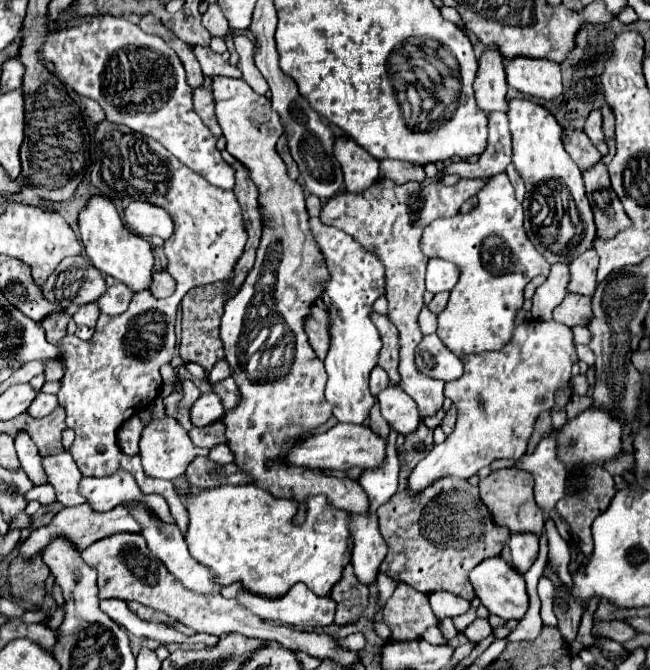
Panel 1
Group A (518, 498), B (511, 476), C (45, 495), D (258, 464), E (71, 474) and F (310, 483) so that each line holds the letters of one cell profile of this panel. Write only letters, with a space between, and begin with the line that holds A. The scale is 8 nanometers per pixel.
A B
C
D F
E

